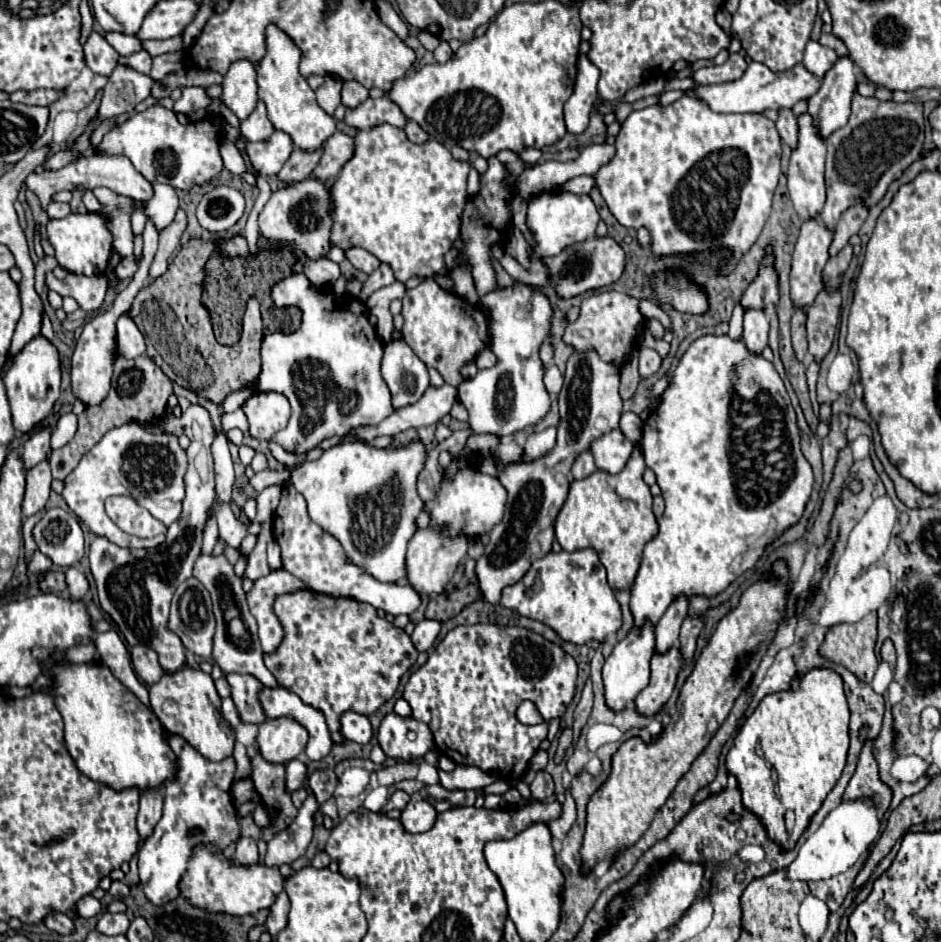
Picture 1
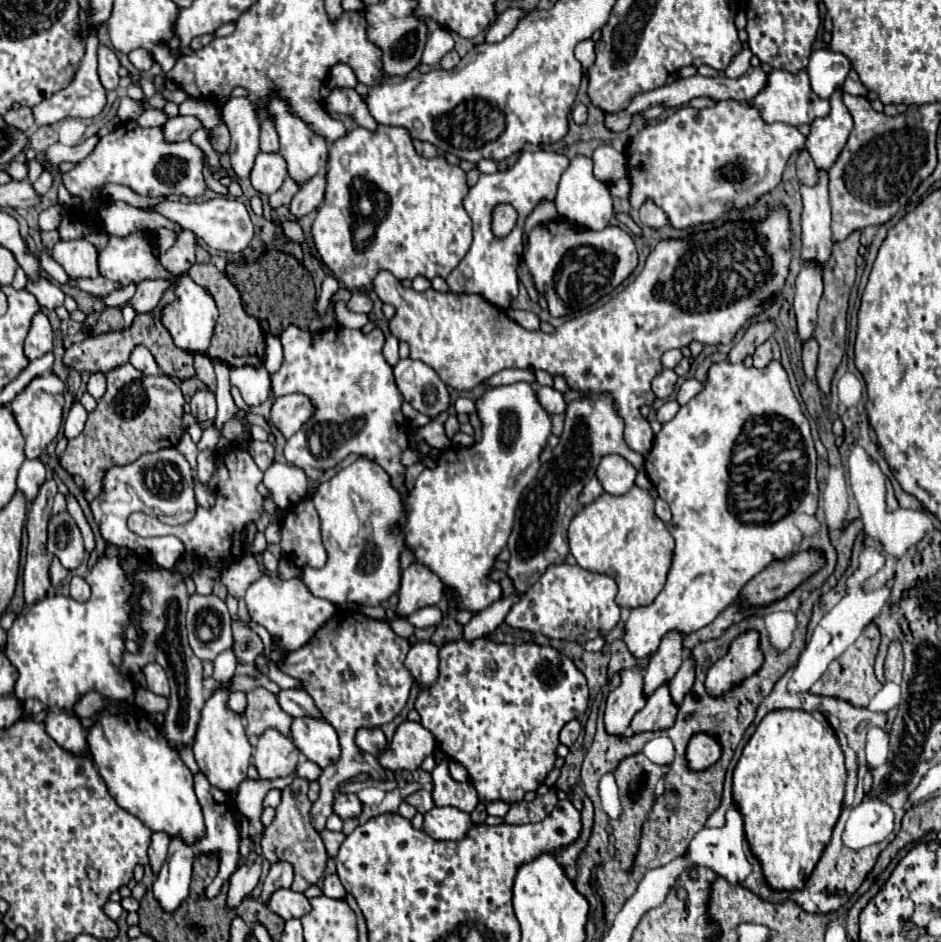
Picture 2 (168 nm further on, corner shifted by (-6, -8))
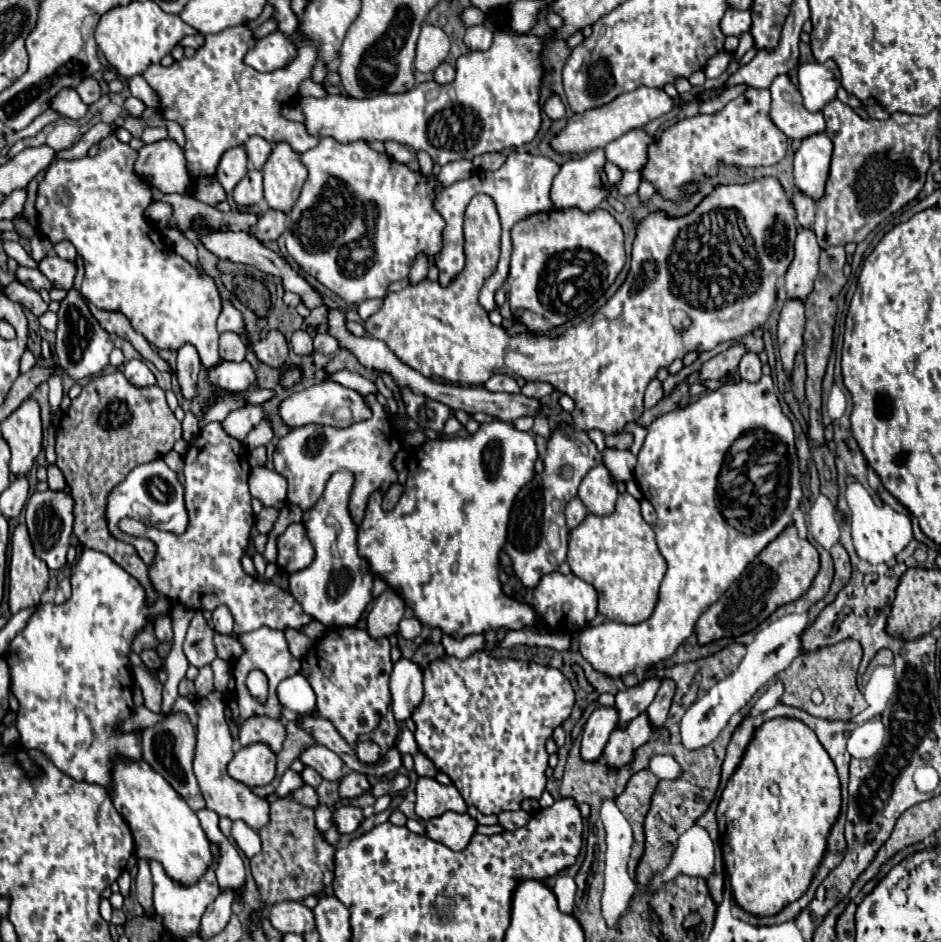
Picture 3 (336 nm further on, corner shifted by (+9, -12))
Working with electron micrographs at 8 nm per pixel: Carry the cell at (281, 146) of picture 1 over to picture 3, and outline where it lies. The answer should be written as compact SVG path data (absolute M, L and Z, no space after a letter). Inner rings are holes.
M250 168L248 174L234 188L232 198L234 198L238 208L256 206L262 200L262 176L260 176L260 170Z

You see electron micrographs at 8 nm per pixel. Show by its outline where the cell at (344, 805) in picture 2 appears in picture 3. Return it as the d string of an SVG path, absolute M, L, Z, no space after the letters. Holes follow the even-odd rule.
M342 806L334 810L334 822L338 826L338 832L342 834L352 834L360 822L364 820L362 808L354 808L354 806Z

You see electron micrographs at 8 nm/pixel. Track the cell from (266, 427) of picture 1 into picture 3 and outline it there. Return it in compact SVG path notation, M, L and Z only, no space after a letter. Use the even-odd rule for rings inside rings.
M322 382L322 384L310 386L286 398L280 404L280 416L292 428L304 426L304 424L324 424L324 426L334 426L334 428L348 428L354 422L368 420L372 416L372 410L366 404L364 396L358 394L356 390L344 388L342 384L336 384L336 382Z

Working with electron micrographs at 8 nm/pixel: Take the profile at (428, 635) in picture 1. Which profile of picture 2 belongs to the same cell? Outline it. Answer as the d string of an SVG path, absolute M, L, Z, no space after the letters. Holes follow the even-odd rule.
M429 640L413 644L405 658L405 666L411 670L411 674L421 686L431 686L435 682L435 676L439 674L437 646Z

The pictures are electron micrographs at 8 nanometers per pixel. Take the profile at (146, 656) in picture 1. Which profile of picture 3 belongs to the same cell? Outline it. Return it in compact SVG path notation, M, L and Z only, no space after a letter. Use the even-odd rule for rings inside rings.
M134 668L132 674L134 674L134 682L144 692L144 706L150 708L152 712L160 714L160 706L162 706L162 684L160 684L160 680L152 678L148 674L148 670L144 670L144 668Z

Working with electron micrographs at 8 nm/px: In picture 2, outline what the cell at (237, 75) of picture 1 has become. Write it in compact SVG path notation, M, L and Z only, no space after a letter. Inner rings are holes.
M231 98L221 106L221 114L231 132L231 166L239 178L245 178L259 154L257 108L249 98Z

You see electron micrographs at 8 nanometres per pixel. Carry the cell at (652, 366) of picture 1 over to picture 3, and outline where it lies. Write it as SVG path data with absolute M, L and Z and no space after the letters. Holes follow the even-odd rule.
M654 378L654 380L648 384L646 396L644 396L644 408L652 408L652 406L656 406L656 402L662 400L662 396L664 396L664 392L662 392L662 384L660 384L660 380Z

